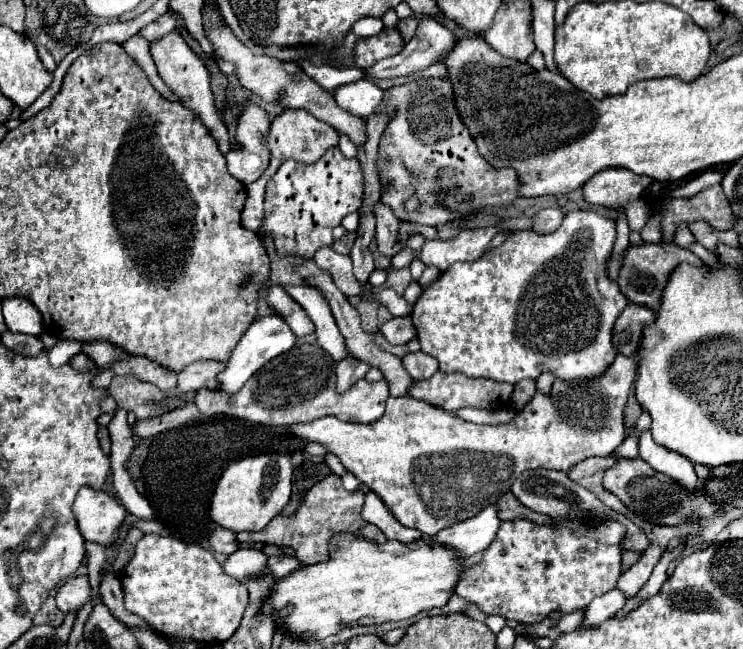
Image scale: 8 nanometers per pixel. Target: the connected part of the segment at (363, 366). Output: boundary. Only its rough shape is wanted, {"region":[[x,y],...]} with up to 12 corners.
{"region":[[351,352],[337,362],[337,390],[361,380],[371,366]]}

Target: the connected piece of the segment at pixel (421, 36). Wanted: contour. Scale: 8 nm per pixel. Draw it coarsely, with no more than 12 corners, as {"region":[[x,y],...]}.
{"region":[[423,16],[397,56],[375,62],[369,80],[397,78],[435,64],[455,36]]}

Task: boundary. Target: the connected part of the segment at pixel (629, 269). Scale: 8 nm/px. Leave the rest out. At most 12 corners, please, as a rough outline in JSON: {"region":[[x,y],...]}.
{"region":[[661,244],[623,252],[619,288],[657,310],[677,264],[701,264],[691,250]]}

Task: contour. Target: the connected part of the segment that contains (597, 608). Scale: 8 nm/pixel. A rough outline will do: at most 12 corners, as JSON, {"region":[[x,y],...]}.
{"region":[[617,588],[591,600],[581,628],[615,618],[625,596]]}

